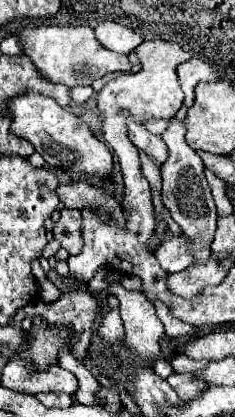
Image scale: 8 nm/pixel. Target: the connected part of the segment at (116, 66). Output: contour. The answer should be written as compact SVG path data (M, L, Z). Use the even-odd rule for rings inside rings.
M50 25L50 27L30 27L22 29L22 53L26 53L42 77L50 79L52 83L64 83L68 87L76 85L92 85L94 79L112 73L112 71L130 71L132 63L128 55L110 51L102 47L92 27L62 27L62 25Z

